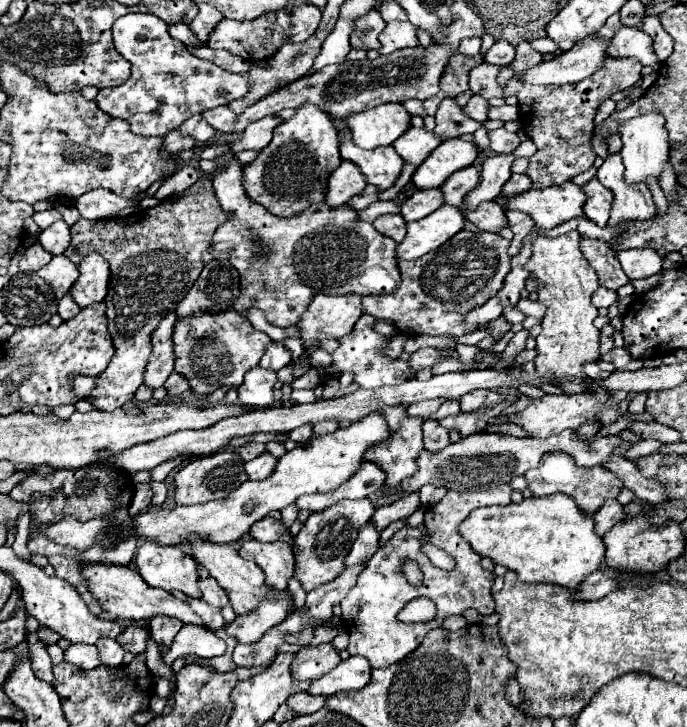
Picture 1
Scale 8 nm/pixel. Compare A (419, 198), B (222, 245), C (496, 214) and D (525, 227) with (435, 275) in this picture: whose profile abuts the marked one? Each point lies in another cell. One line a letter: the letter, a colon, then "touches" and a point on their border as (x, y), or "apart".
A: apart
B: touches (390, 291)
C: touches (489, 231)
D: touches (507, 249)

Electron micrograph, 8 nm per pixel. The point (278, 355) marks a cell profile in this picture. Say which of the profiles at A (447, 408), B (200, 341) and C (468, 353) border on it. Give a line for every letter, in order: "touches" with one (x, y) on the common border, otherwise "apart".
A: apart
B: touches (263, 352)
C: apart

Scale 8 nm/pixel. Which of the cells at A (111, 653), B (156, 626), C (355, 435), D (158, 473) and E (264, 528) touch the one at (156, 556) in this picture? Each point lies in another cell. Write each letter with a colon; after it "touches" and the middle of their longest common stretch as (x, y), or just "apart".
A: apart
B: apart
C: touches (158, 543)
D: apart
E: apart

